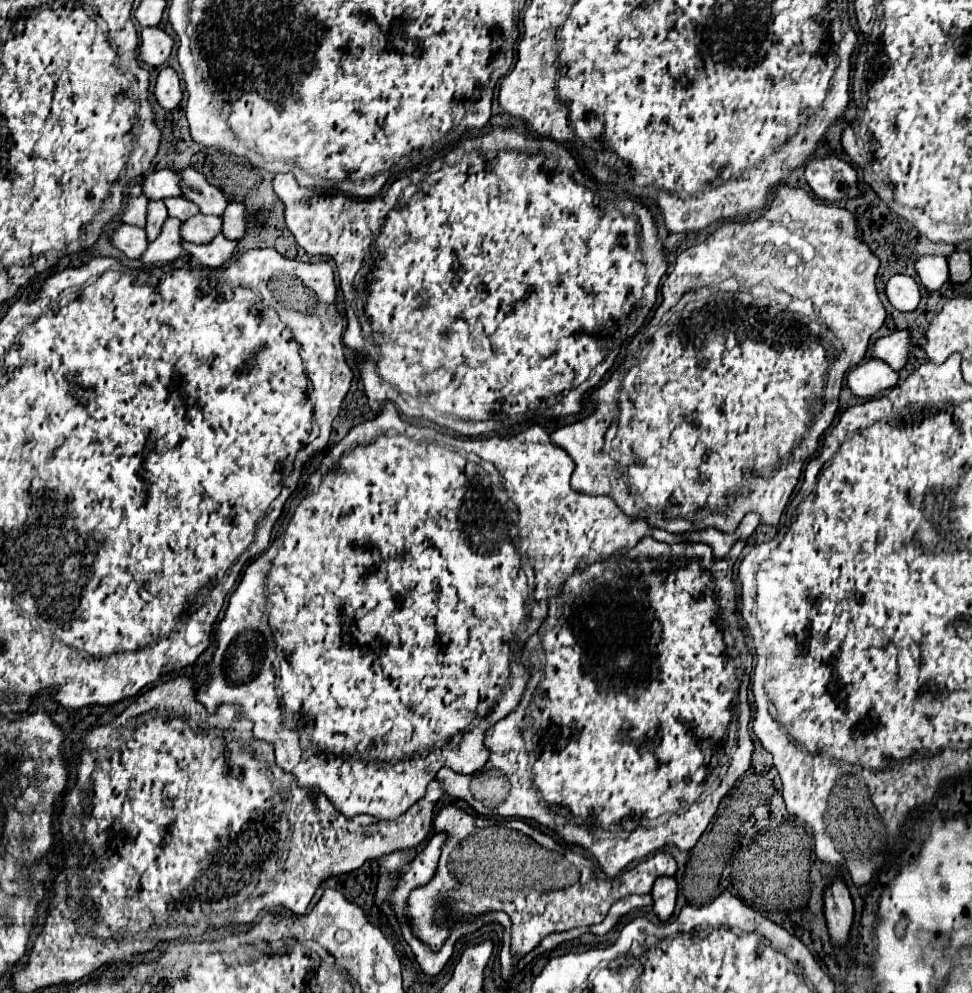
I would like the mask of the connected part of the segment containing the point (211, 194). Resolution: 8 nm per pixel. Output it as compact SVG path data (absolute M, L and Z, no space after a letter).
M183 169L183 197L197 203L201 213L205 215L223 215L223 209L227 209L227 205L231 203L219 187L211 185L201 173L197 173L195 169Z

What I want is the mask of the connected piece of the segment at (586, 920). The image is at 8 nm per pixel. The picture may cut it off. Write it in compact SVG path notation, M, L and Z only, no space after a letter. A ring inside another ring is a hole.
M455 805L443 807L435 817L433 827L437 833L447 831L449 839L443 847L435 877L425 887L411 893L407 907L413 933L431 949L439 949L449 935L449 931L439 927L433 917L435 905L443 899L453 907L453 911L459 911L465 917L485 913L489 909L505 911L513 923L511 951L515 957L521 957L553 931L601 923L615 901L633 893L649 893L657 877L675 875L677 871L673 855L659 851L653 857L643 859L637 867L625 871L621 877L599 877L591 859L571 851L567 845L555 841L537 827L527 825L521 819L507 819L499 825L489 825L485 819ZM535 849L555 853L563 865L539 865L539 861L535 861Z

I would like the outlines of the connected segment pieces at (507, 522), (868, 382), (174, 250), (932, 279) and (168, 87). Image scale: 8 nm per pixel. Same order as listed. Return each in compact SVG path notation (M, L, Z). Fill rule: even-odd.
M387 401L385 403L385 407L383 407L383 411L375 417L375 419L369 419L369 421L365 421L365 423L359 423L359 425L355 425L345 437L343 437L343 441L339 443L339 445L335 445L331 451L329 451L329 455L327 455L327 459L323 461L323 471L325 471L325 467L329 467L329 465L333 465L325 475L323 475L323 481L321 481L321 485L319 485L319 489L315 491L315 493L311 493L311 495L307 495L303 501L301 501L301 505L297 507L297 511L293 513L293 517L291 517L291 521L289 521L289 525L287 525L287 529L285 529L285 535L283 535L283 545L277 544L280 543L281 538L277 538L270 547L265 551L265 553L261 553L247 569L245 569L245 575L243 575L243 579L241 579L241 583L239 583L239 587L235 589L235 593L229 597L229 605L227 605L227 609L225 609L225 615L223 615L223 619L219 621L219 625L217 625L217 629L215 629L215 633L213 633L213 637L215 637L215 653L213 653L213 661L211 661L211 673L209 673L209 679L199 687L199 693L197 693L197 699L205 705L205 709L209 711L209 713L215 713L221 705L235 705L237 709L241 709L243 711L243 715L247 717L247 719L251 719L253 721L253 735L257 737L257 739L263 739L263 741L267 741L267 743L271 743L273 747L275 747L275 759L277 759L277 765L285 771L285 773L291 773L293 777L297 777L297 785L299 787L317 787L319 789L319 793L321 795L325 795L331 803L333 803L333 807L339 811L339 813L343 813L347 819L351 819L351 817L357 817L357 815L363 815L363 813L367 813L367 815L371 815L371 817L377 817L377 819L395 819L395 817L399 817L399 815L403 815L413 803L417 803L423 795L425 795L425 791L427 791L427 785L435 779L435 775L437 775L437 771L441 769L441 767L451 767L453 771L457 771L457 773L475 773L475 771L479 771L485 763L487 763L487 747L483 745L483 733L491 727L491 725L495 725L497 721L501 721L505 715L509 715L515 707L517 707L517 703L519 703L519 699L523 699L523 693L525 693L525 685L527 685L527 681L529 681L529 673L527 673L527 669L521 665L521 663L517 663L517 661L513 661L511 663L511 647L513 647L513 639L515 639L515 635L517 635L517 631L519 631L519 627L521 627L521 623L525 623L527 621L527 609L529 609L529 601L531 601L531 591L529 591L529 585L527 585L527 575L525 575L525 571L521 569L521 563L523 563L523 555L527 557L527 561L529 561L529 565L533 565L533 569L535 569L535 575L537 575L537 583L535 583L535 601L539 601L541 603L541 609L533 609L531 613L529 613L529 629L539 629L539 625L541 625L541 621L547 617L547 599L551 599L551 597L555 597L555 595L559 595L561 593L561 589L563 589L563 585L565 585L565 581L575 573L575 569L577 569L577 565L581 567L581 569L585 569L587 565L591 565L593 561L601 561L601 559L607 559L607 557L611 557L611 555L615 555L615 553L619 553L619 551L629 551L631 547L635 547L643 537L647 537L647 535L653 535L653 539L657 539L657 541L663 541L663 543L679 543L679 541L683 541L683 535L671 535L671 533L667 533L667 531L663 531L663 529L651 529L645 521L631 521L617 505L615 505L615 501L611 499L611 497L591 497L591 495L581 495L581 493L575 493L573 489L571 489L571 485L569 485L569 479L571 479L571 473L573 473L573 461L571 461L571 457L561 449L561 447L557 447L557 445L553 445L551 443L551 439L549 439L549 433L541 427L541 425L531 425L531 427L527 427L525 431L519 431L519 433L515 433L515 435L493 435L493 437L489 437L489 439L477 439L477 437L451 437L451 435L445 435L445 433L439 433L439 431L435 431L435 429L431 429L431 427L423 427L423 425L415 425L415 423L409 423L409 421L405 421L401 415L399 415L399 411L395 409L395 405L391 403L391 401ZM389 429L395 429L397 433L407 433L407 435L383 435L383 437L379 437L379 433L387 433ZM353 445L357 445L351 453L347 453L347 455L343 455L349 447L353 447ZM467 523L467 531L459 531L459 525L465 525ZM277 659L279 659L279 663L281 663L281 671L279 671L279 689L281 689L281 693L283 693L283 697L281 697L281 701L283 701L283 713L285 713L285 721L283 721L283 715L281 715L281 705L279 705L279 699L277 699L277 693L275 693L275 673L277 673ZM463 733L463 737L461 737L461 741L459 743L447 743L447 745L437 745L437 743L443 743L443 741L451 741L453 737L457 737L457 735L461 735ZM299 735L301 737L305 737L309 743L311 743L311 747L313 749L327 749L327 753L335 753L335 755L339 755L339 753L343 753L343 757L323 757L323 753L321 755L313 755L311 751L303 751L301 749L301 745L299 745Z
M869 359L857 365L847 377L847 385L857 397L875 397L885 389L895 387L897 381L899 373L879 359Z
M169 219L163 225L163 233L147 247L147 253L143 253L143 263L155 263L155 261L175 261L181 257L187 257L187 251L183 249L183 237L179 237L179 219Z
M925 255L915 263L915 269L921 277L921 283L929 291L939 291L949 281L947 259L941 255Z
M171 67L161 69L161 73L157 75L157 81L155 81L155 97L157 97L159 105L169 111L179 105L183 93L181 93L179 75L175 73L175 69L171 69Z

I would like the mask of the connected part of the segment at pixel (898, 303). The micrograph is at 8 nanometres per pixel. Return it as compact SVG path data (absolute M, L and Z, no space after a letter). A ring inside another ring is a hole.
M893 275L887 281L887 297L899 311L915 311L921 301L919 285L909 275Z

